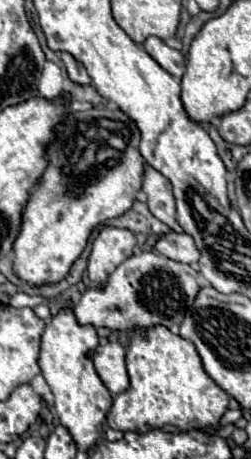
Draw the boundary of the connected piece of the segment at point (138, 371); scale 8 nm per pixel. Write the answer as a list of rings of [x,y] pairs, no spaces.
[[[161,325],[147,331],[133,331],[127,349],[127,371],[131,387],[115,397],[113,407],[107,413],[111,429],[123,433],[161,429],[165,425],[173,425],[179,431],[203,429],[219,423],[229,407],[229,395],[205,373],[195,345]]]

